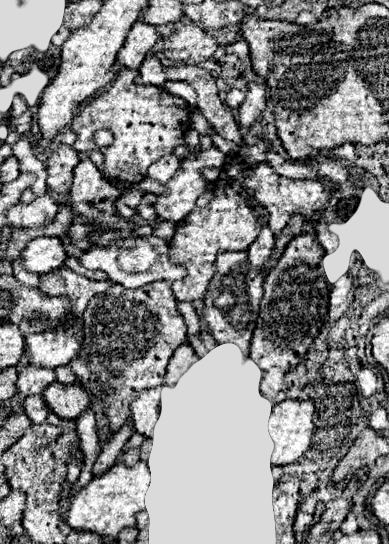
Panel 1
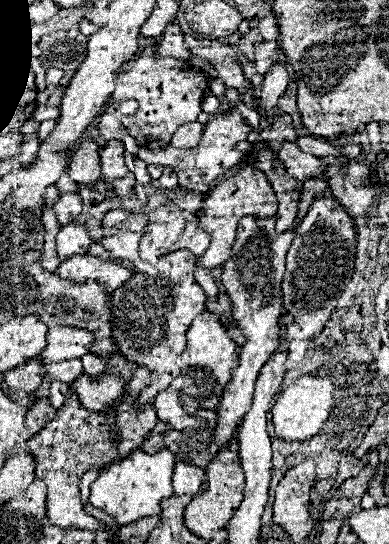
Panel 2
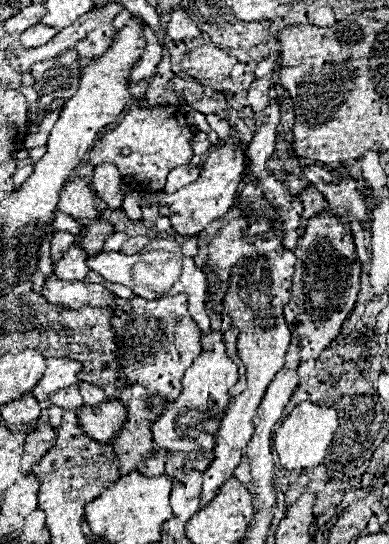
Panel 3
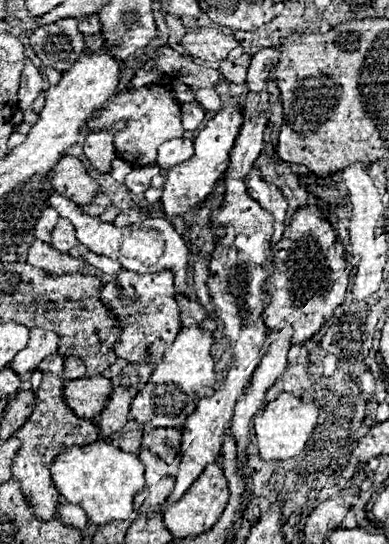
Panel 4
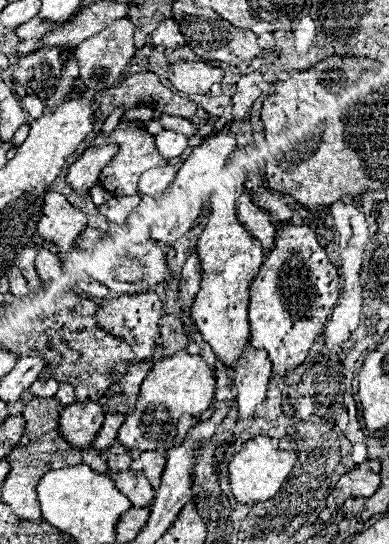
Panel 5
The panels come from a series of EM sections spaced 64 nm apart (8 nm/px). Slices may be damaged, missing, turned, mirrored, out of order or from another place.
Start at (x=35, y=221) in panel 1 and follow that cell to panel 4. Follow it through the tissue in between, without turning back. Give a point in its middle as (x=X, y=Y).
(x=49, y=218)

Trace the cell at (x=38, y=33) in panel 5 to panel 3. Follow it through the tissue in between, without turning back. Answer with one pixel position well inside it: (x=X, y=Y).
(x=38, y=35)

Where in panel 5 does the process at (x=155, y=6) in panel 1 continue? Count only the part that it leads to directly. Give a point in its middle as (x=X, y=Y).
(x=168, y=36)

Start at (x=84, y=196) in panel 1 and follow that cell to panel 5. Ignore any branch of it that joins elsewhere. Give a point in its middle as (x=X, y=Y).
(x=81, y=177)

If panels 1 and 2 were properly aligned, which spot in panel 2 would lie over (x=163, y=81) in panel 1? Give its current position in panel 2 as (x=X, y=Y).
(x=187, y=53)

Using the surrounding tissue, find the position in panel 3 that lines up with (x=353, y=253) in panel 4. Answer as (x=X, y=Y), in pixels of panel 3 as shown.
(x=371, y=248)

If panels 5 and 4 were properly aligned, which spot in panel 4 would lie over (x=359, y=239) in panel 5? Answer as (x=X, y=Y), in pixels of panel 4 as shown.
(x=370, y=211)

